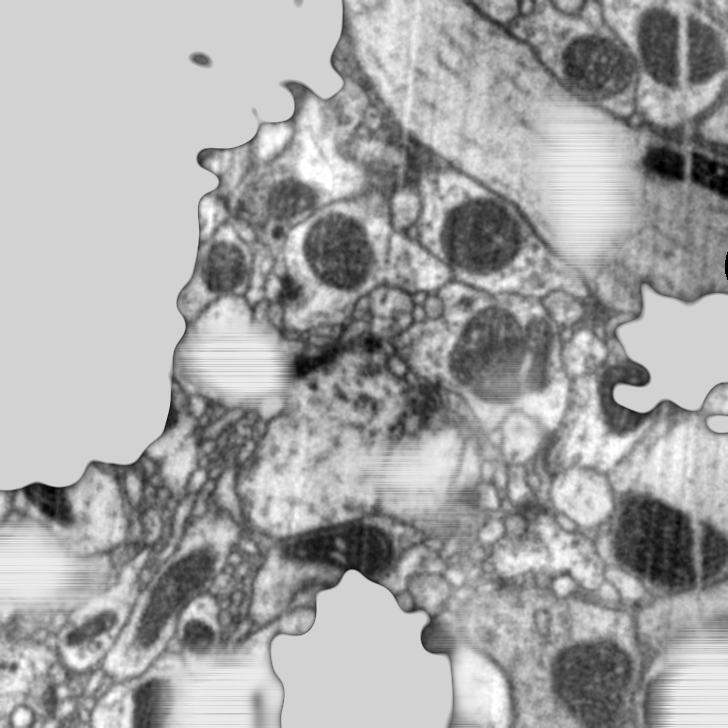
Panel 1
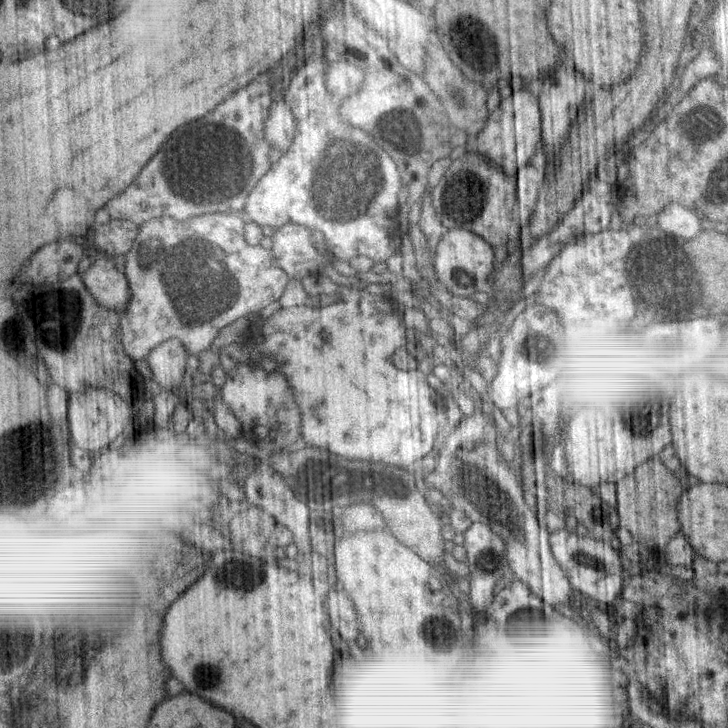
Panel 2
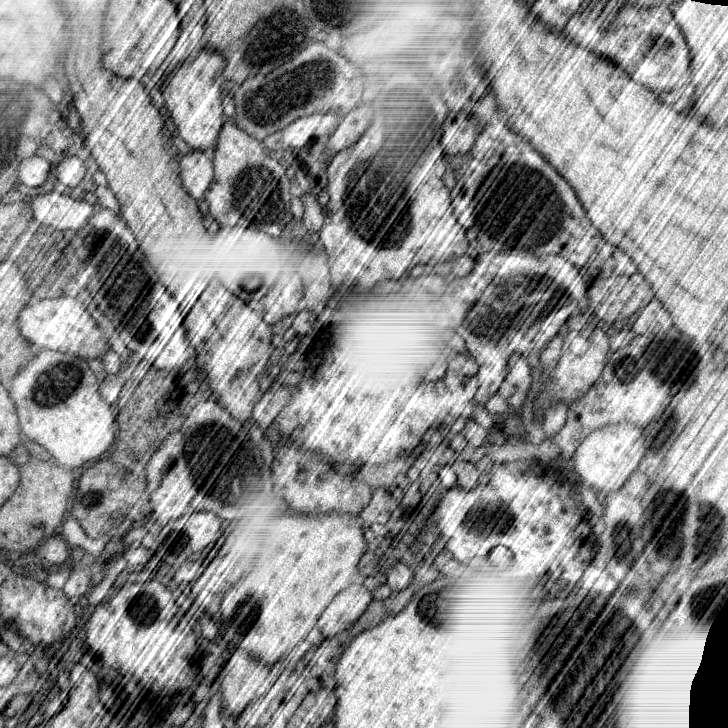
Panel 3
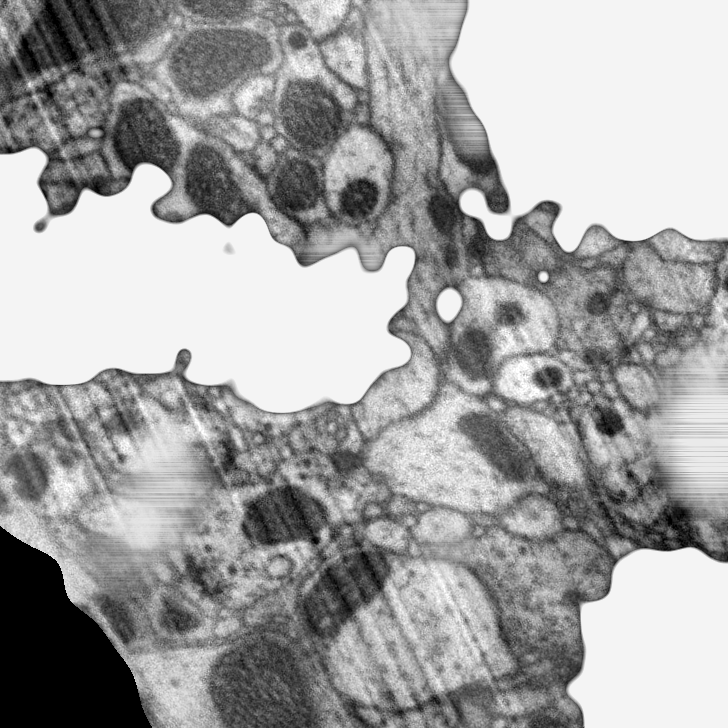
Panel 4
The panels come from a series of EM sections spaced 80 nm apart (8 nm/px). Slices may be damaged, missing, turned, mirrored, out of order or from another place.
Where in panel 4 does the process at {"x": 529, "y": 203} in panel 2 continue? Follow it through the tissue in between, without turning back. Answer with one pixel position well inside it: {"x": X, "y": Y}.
{"x": 344, "y": 52}

